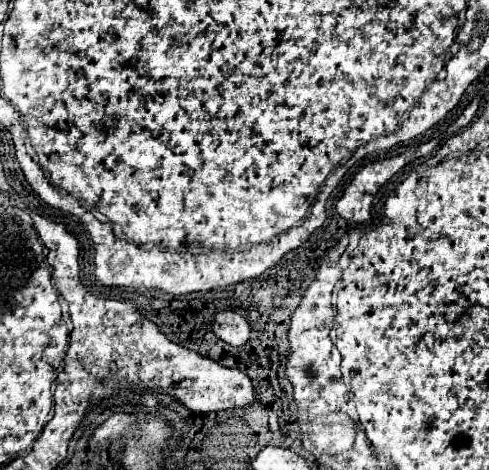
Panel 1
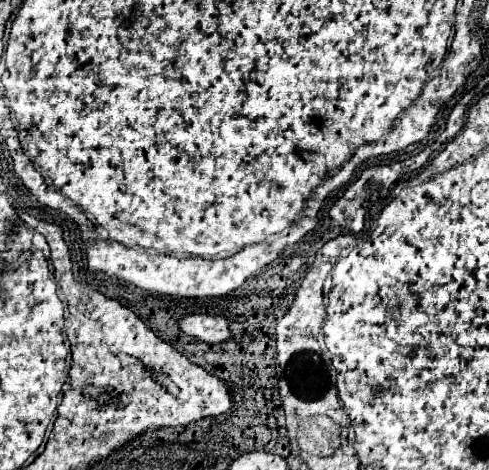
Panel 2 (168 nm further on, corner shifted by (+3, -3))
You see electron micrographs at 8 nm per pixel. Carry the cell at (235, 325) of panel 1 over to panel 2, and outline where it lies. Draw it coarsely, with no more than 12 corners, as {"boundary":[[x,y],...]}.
{"boundary":[[190,313],[180,319],[180,331],[208,345],[230,337],[220,315]]}

